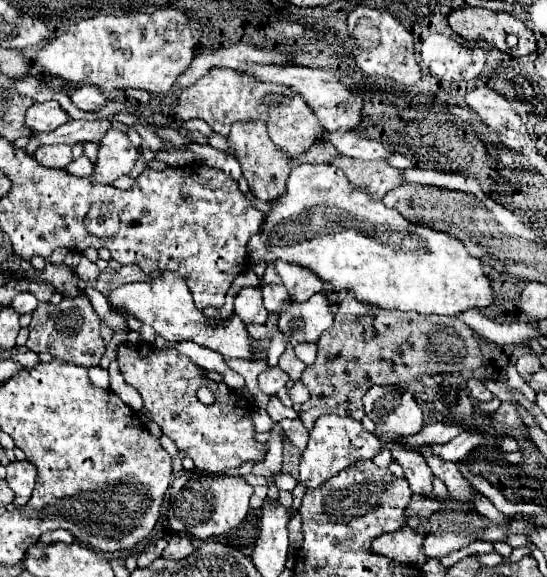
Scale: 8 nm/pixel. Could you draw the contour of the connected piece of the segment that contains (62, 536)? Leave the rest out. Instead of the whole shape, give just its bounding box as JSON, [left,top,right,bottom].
[39,530,75,544]

